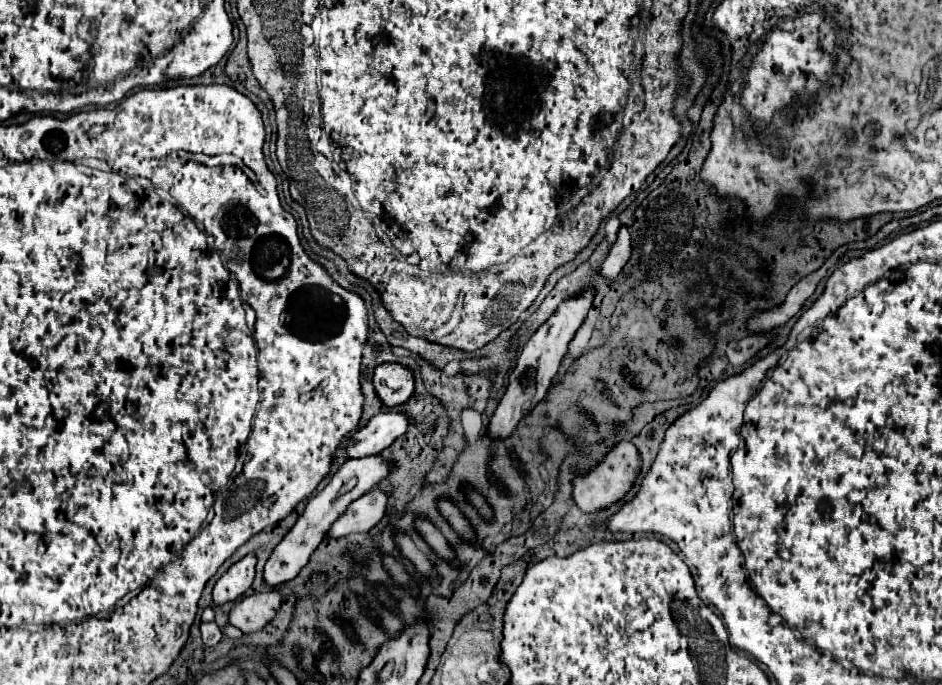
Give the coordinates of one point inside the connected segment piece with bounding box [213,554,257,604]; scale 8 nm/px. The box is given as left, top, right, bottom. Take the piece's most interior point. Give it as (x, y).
(237, 580)

